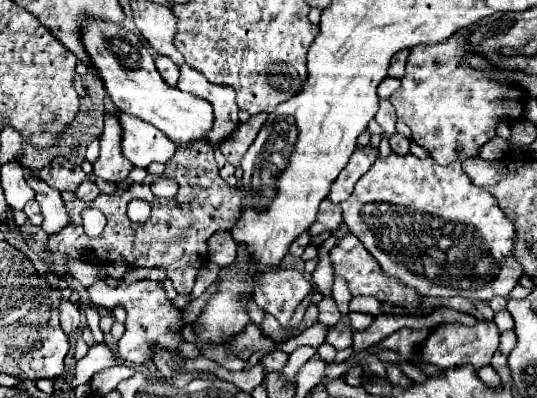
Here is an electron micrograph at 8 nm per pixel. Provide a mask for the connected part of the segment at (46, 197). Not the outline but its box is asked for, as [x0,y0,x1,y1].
[26,174,68,234]

